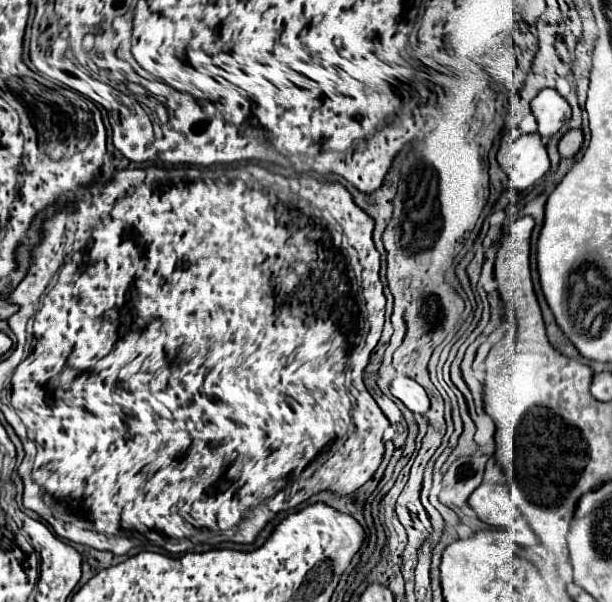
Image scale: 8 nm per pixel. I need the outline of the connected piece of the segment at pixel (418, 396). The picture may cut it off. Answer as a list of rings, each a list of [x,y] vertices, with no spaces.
[[[398,374],[392,384],[390,384],[390,390],[392,394],[406,404],[408,410],[412,410],[414,414],[426,414],[428,408],[430,408],[430,400],[428,400],[428,394],[426,390],[416,382],[416,380],[410,380],[408,376],[402,376]]]

